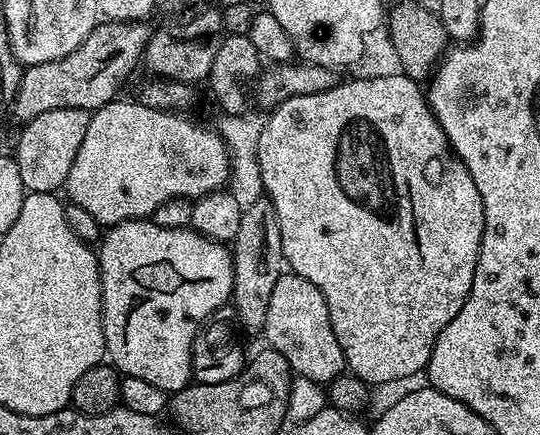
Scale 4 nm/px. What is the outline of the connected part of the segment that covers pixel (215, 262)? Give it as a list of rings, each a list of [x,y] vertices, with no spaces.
[[[144,218],[141,220],[123,220],[119,224],[112,224],[102,233],[101,243],[97,248],[99,258],[99,277],[103,283],[103,333],[105,334],[106,355],[110,363],[123,376],[141,378],[144,382],[150,382],[153,386],[161,386],[161,390],[168,394],[180,392],[188,384],[191,378],[191,351],[195,336],[201,325],[214,316],[216,310],[224,307],[232,299],[234,290],[234,262],[232,249],[226,243],[218,240],[210,240],[196,232],[194,228],[162,228],[155,224],[154,219]]]

